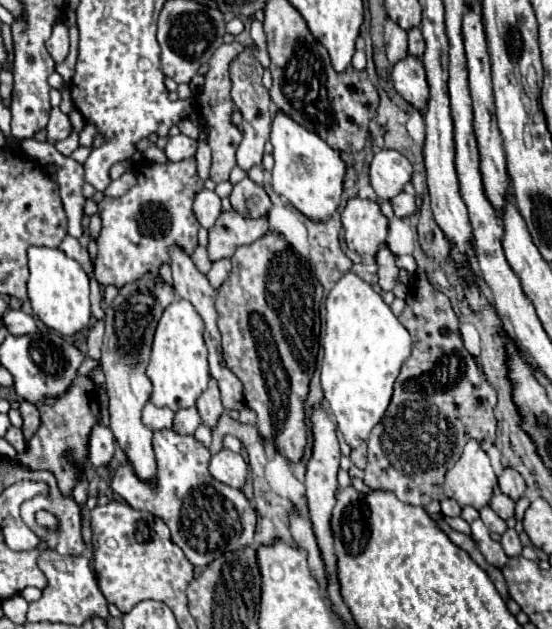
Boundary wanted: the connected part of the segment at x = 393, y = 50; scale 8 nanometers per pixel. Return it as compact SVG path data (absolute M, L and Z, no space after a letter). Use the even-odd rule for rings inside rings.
M392 19L386 21L386 33L384 33L384 41L386 41L386 53L388 53L388 61L394 65L398 59L408 55L408 41L406 41L406 31L394 23Z

